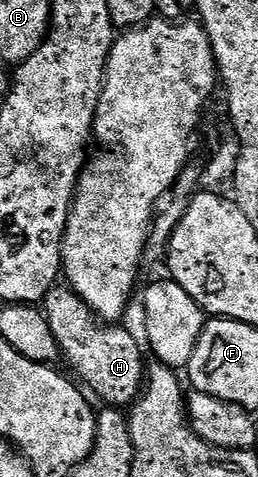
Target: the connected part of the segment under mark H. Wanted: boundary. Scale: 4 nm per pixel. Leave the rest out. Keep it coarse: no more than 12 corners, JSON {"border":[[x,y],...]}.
{"border":[[65,284],[43,313],[64,361],[110,407],[132,407],[146,351]]}

